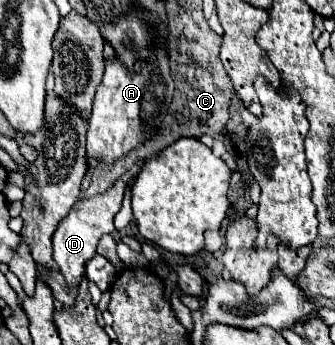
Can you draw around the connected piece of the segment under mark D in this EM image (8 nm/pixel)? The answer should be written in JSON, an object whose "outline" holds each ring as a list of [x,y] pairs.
{"outline":[[[134,163],[132,169],[120,181],[116,181],[116,185],[112,189],[108,189],[106,195],[96,195],[92,199],[76,201],[74,209],[60,221],[60,225],[52,237],[52,245],[54,245],[54,261],[58,263],[60,273],[64,275],[68,287],[78,287],[80,281],[84,279],[86,263],[96,255],[96,245],[98,245],[100,237],[104,233],[114,233],[114,215],[120,211],[126,183],[132,175],[136,175],[140,171],[140,167],[142,167],[142,163]]]}

